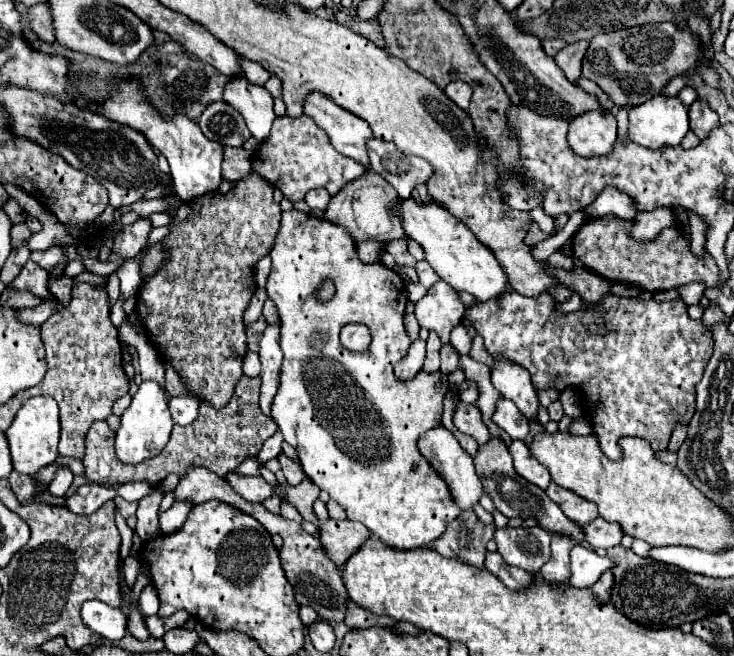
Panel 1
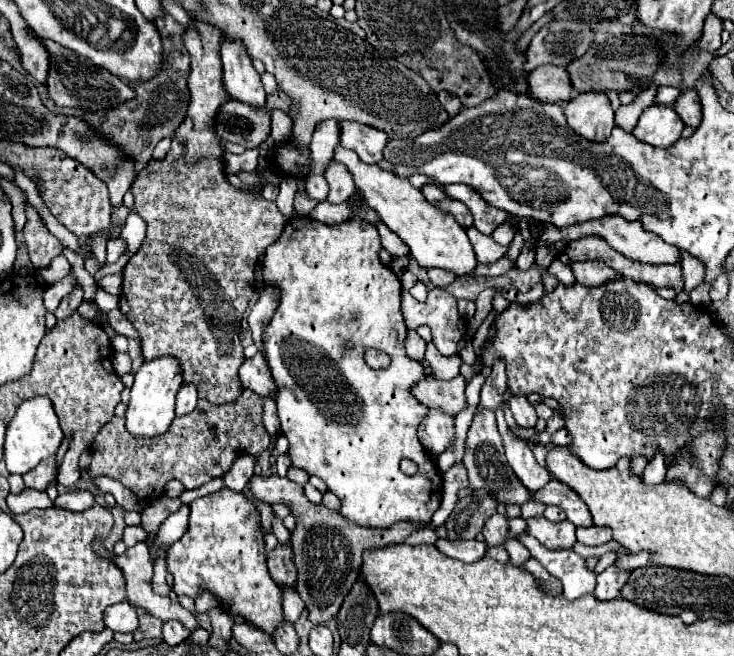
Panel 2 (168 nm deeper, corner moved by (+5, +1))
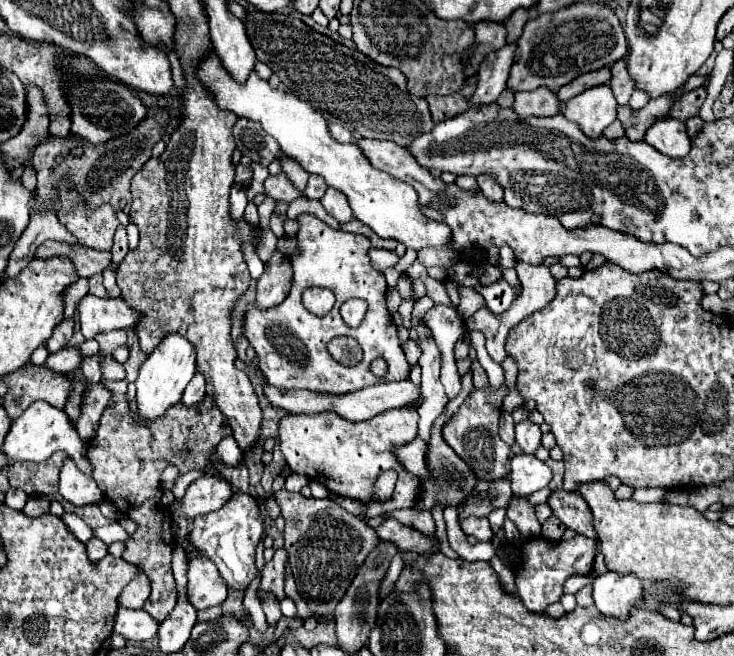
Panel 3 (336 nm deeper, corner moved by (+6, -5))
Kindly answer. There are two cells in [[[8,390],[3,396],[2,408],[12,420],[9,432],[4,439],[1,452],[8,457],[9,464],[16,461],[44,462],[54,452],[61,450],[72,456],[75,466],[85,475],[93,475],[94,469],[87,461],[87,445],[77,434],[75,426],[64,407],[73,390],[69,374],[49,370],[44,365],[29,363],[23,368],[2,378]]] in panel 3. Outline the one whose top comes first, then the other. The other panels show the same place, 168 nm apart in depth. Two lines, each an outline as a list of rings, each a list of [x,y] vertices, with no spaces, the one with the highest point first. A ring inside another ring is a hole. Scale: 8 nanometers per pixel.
[[[33,363],[24,365],[2,380],[8,390],[1,406],[12,421],[39,400],[64,410],[73,390],[73,382],[68,373],[62,374]]]
[[[43,400],[32,403],[19,418],[12,421],[1,448],[1,452],[8,457],[9,464],[16,461],[44,462],[58,450],[72,456],[71,460],[83,474],[93,475],[94,469],[86,457],[87,445],[78,436],[68,415],[64,410],[60,410]]]

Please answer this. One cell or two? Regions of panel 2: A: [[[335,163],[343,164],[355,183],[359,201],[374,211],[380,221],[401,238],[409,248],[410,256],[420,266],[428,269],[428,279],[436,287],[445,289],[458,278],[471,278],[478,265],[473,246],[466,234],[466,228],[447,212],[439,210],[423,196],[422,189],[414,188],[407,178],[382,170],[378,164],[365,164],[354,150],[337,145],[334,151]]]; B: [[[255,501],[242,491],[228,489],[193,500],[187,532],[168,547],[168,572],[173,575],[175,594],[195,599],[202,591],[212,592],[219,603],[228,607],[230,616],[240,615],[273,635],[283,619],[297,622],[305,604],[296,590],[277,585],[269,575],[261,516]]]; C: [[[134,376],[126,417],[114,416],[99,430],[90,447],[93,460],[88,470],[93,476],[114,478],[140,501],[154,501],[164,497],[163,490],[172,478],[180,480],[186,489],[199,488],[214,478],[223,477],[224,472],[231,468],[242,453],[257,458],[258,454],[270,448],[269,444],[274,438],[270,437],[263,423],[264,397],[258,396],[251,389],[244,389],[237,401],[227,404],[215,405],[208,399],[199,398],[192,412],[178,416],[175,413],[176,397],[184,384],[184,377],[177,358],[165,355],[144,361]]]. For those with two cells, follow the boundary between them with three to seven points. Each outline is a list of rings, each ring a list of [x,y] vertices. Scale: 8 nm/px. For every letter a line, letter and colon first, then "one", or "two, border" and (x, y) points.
A: two, border (428, 269), (430, 267), (449, 269), (458, 277)
B: two, border (280, 585), (281, 608), (284, 618)
C: two, border (176, 415), (164, 432), (152, 437), (133, 435), (129, 432), (125, 426), (126, 417)

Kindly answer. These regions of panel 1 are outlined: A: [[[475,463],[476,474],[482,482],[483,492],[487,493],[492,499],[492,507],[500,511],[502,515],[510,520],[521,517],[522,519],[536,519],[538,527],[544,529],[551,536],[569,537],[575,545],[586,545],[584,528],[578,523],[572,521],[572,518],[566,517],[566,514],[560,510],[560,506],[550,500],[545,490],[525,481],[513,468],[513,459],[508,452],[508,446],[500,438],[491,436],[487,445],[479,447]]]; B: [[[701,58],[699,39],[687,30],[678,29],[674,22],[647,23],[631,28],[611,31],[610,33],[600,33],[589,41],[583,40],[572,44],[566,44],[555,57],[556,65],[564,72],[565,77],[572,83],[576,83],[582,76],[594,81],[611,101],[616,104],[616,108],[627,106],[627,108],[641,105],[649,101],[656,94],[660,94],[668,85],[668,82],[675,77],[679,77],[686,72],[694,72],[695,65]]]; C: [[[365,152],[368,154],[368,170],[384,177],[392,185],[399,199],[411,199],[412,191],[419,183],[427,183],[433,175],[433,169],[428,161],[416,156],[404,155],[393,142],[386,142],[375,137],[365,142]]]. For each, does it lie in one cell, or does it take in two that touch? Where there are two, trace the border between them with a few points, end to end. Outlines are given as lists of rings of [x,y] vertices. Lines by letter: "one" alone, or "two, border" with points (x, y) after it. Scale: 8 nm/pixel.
A: one
B: two, border (589, 42), (582, 60), (581, 74)
C: one

